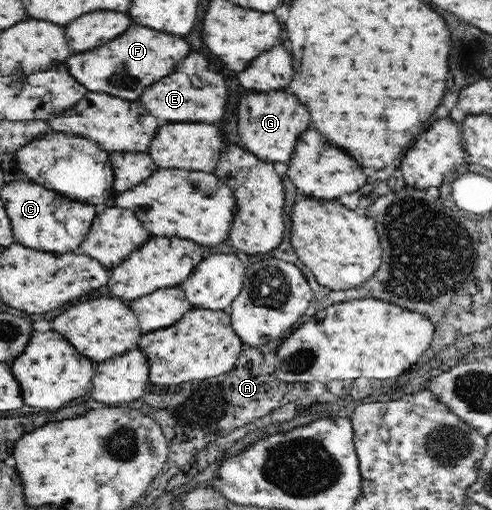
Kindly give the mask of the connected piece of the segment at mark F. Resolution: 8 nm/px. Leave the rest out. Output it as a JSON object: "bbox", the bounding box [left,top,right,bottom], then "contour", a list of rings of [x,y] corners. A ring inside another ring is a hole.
{"bbox":[69,24,191,100],"contour":[[[133,24],[121,36],[107,42],[105,46],[73,56],[69,60],[69,66],[73,68],[73,76],[77,76],[81,84],[89,86],[89,90],[101,90],[101,86],[107,86],[111,94],[135,100],[141,88],[161,80],[163,76],[173,74],[175,66],[189,54],[191,54],[191,46],[183,35],[173,36],[173,34],[165,34],[153,28]],[[133,76],[137,78],[137,84],[133,84]],[[127,86],[133,86],[133,88],[127,88]]]}

